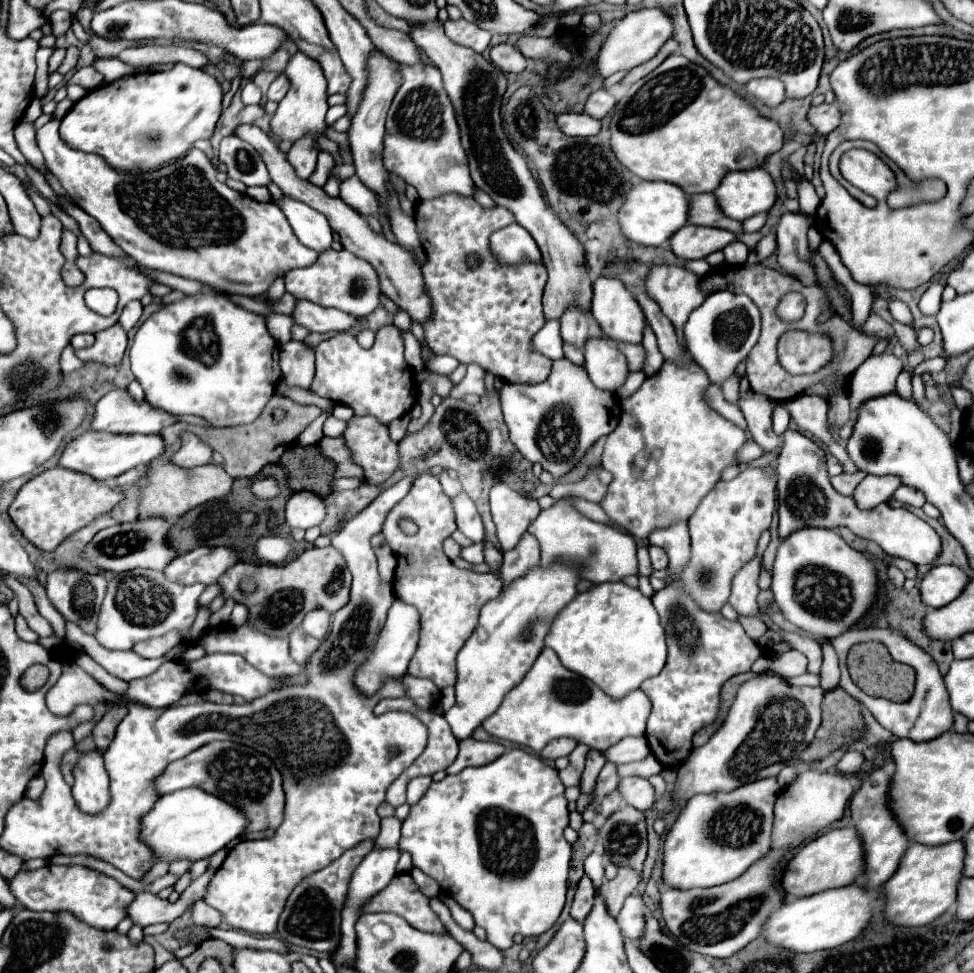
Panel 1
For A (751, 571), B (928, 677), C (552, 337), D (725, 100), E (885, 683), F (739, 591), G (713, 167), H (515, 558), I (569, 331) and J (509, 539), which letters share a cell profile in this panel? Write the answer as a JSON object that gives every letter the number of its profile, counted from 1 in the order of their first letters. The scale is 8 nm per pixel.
{"A":1,"B":2,"C":3,"D":4,"E":5,"F":1,"G":4,"H":6,"I":7,"J":8}

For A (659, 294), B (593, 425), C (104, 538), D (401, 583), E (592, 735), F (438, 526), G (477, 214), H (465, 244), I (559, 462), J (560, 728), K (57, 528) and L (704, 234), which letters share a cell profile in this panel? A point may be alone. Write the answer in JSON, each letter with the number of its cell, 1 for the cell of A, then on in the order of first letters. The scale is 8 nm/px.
{"A":1,"B":2,"C":3,"D":4,"E":5,"F":4,"G":6,"H":6,"I":2,"J":5,"K":7,"L":8}

